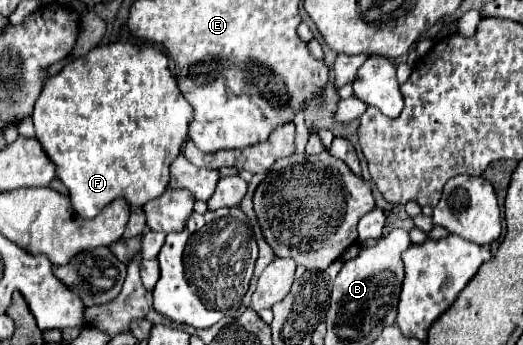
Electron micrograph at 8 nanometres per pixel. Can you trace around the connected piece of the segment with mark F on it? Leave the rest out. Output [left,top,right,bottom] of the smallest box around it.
[32,43,194,219]

